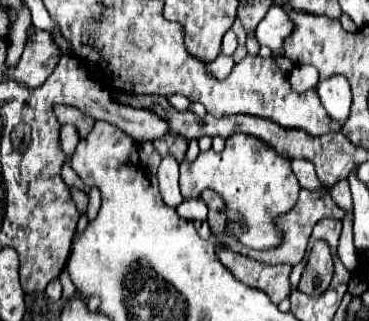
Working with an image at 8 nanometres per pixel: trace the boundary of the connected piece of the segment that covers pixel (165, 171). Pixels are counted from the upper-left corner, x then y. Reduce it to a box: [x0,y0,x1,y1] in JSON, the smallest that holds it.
[157,156,181,208]

